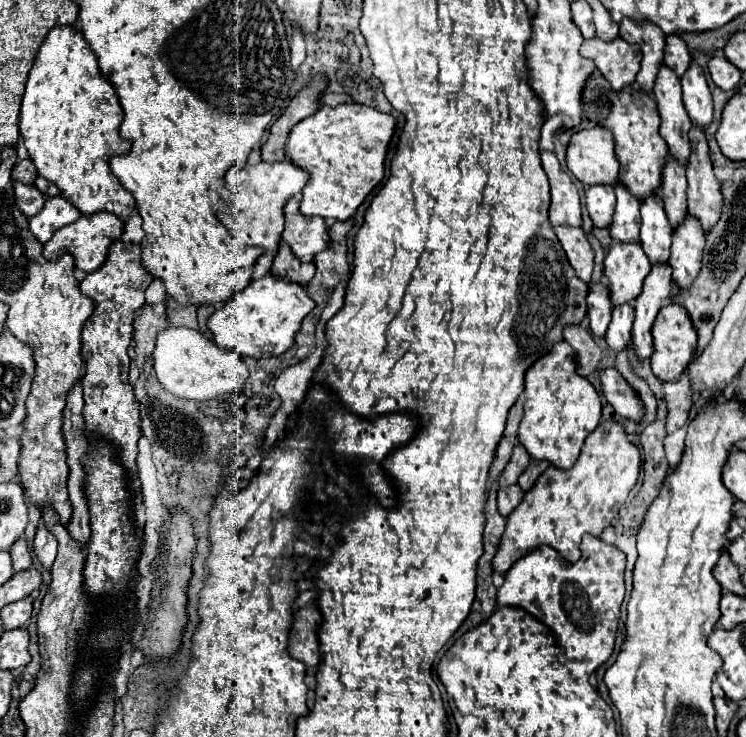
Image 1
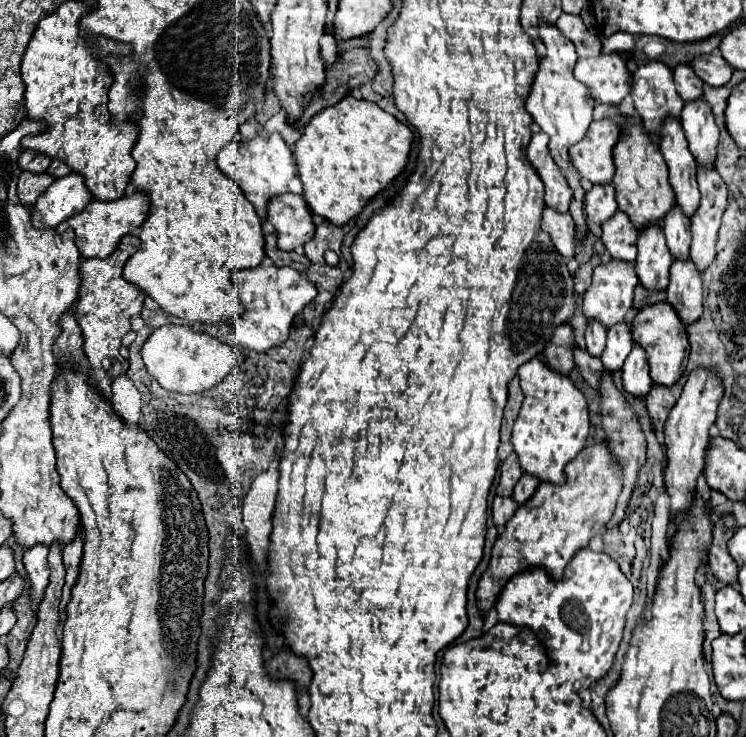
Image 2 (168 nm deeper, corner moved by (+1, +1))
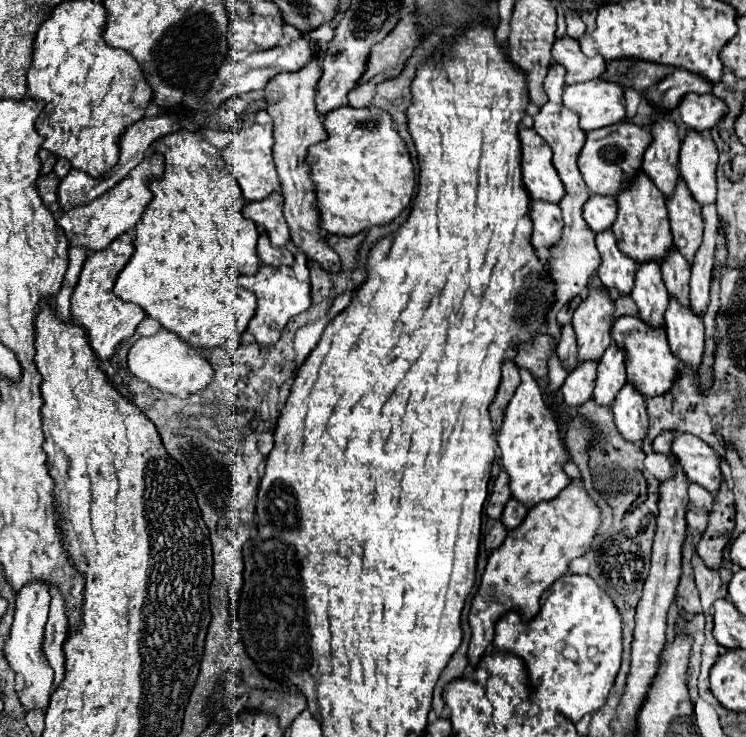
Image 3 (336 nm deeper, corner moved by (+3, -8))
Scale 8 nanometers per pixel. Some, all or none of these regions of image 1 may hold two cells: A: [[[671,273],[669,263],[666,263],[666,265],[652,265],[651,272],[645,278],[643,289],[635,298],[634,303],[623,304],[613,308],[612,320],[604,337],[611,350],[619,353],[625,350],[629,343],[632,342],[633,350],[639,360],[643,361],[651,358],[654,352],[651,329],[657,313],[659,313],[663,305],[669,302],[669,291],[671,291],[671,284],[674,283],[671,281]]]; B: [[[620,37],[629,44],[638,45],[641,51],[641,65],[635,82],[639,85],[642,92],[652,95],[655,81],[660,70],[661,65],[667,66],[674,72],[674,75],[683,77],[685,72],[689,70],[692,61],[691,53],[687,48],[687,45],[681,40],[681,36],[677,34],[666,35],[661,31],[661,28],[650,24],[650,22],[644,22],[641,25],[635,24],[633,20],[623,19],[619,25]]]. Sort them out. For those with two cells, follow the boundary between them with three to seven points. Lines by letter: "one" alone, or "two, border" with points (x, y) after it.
A: two, border (633, 304), (632, 323), (632, 341)
B: two, border (666, 35), (663, 48), (664, 64)

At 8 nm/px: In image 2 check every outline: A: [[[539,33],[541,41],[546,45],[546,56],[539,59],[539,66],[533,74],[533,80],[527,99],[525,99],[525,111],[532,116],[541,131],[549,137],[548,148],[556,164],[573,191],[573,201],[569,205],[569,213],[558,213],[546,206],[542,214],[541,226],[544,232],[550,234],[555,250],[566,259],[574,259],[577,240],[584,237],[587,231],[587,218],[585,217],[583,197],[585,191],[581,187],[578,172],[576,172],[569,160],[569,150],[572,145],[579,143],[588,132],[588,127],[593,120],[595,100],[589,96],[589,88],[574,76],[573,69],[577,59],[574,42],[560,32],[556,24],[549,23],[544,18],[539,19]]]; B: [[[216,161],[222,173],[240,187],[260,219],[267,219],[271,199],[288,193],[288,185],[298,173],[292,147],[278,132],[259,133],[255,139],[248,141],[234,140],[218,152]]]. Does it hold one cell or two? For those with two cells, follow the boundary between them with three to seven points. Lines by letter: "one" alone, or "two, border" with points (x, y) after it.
A: two, border (569, 213), (573, 219), (576, 240)
B: one

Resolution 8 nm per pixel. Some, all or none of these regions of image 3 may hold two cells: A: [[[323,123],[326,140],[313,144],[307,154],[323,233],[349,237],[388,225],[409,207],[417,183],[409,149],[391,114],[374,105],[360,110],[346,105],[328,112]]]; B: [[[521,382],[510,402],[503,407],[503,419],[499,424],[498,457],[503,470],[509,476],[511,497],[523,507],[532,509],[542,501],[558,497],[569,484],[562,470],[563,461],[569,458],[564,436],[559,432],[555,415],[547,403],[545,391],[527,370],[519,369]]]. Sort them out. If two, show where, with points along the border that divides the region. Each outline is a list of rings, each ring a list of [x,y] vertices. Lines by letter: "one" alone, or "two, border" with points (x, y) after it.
A: one
B: one

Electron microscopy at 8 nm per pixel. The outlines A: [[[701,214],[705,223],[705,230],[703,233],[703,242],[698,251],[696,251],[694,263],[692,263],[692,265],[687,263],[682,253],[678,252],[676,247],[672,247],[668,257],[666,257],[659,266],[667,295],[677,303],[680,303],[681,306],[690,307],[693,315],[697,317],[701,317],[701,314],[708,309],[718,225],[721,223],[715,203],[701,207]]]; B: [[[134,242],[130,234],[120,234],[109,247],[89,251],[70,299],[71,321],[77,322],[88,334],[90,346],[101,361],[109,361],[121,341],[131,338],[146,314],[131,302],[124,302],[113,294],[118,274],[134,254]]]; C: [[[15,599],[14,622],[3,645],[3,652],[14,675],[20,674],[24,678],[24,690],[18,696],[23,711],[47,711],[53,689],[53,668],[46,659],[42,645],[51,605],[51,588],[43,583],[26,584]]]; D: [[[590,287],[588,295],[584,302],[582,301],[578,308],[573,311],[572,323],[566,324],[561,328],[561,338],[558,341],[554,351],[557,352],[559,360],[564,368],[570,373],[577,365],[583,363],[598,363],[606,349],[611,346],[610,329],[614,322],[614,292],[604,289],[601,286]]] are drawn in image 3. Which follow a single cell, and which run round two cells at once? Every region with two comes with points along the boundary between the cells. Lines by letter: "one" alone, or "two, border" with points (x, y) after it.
A: two, border (691, 265), (688, 280), (689, 306)
B: one
C: one
D: two, border (571, 323), (576, 345), (577, 364)

